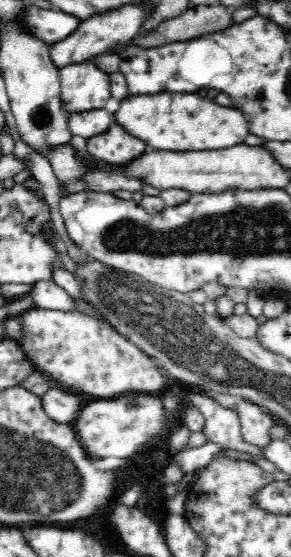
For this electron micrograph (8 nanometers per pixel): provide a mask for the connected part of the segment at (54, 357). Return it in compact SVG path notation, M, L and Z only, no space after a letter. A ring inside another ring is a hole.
M39 307L25 311L20 318L22 336L19 344L26 357L43 374L63 383L67 388L91 394L96 398L99 396L99 399L111 399L127 392L155 393L155 390L159 391L165 386L167 378L158 370L154 359L100 319L93 318L78 309L63 312Z

